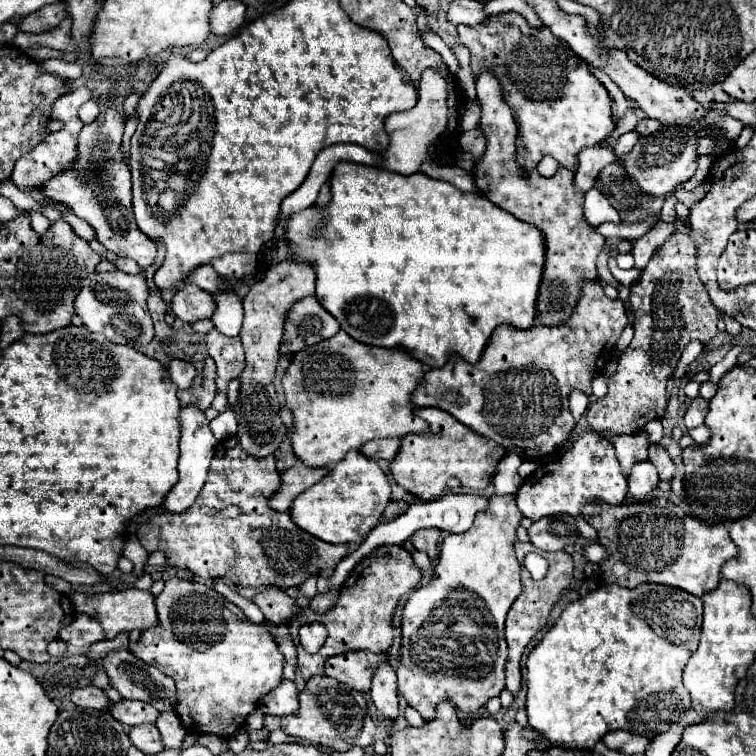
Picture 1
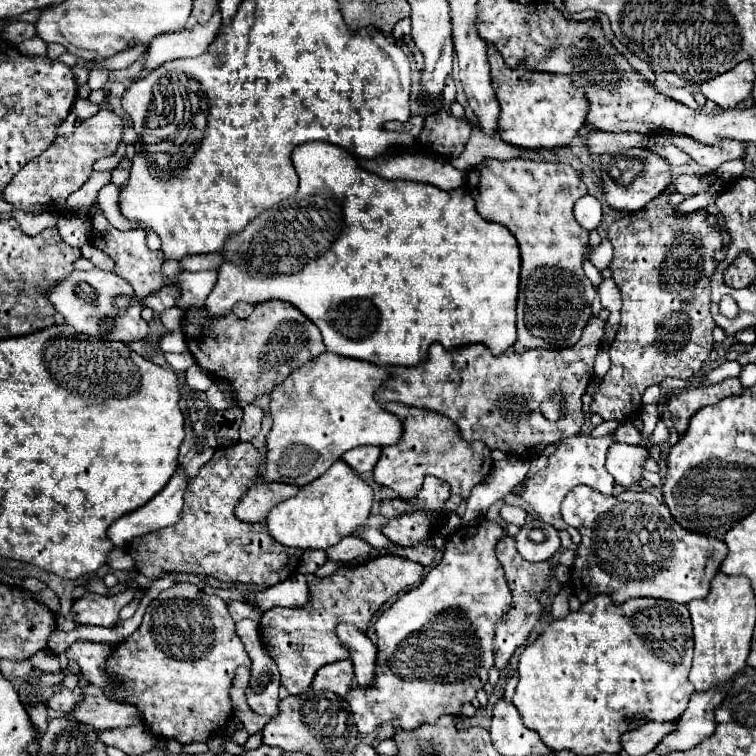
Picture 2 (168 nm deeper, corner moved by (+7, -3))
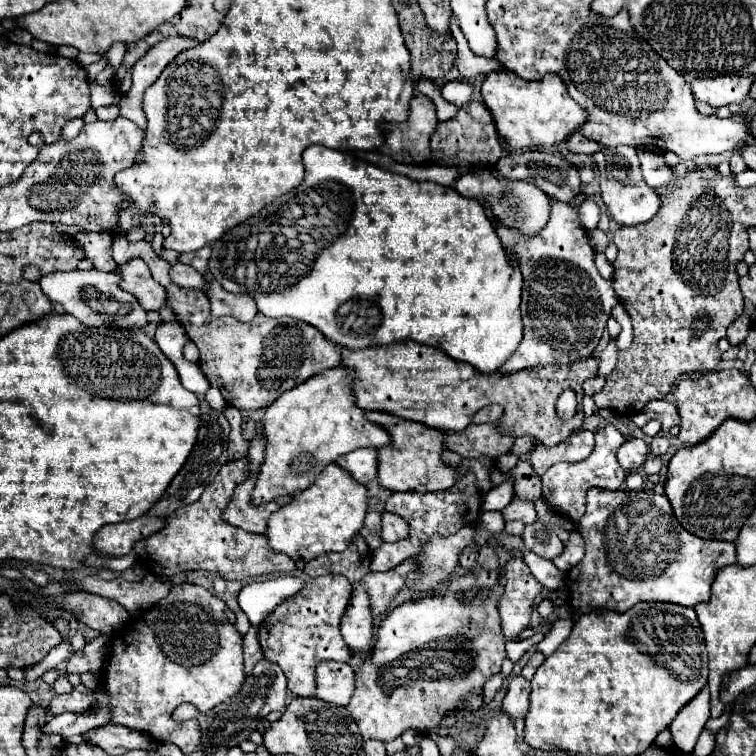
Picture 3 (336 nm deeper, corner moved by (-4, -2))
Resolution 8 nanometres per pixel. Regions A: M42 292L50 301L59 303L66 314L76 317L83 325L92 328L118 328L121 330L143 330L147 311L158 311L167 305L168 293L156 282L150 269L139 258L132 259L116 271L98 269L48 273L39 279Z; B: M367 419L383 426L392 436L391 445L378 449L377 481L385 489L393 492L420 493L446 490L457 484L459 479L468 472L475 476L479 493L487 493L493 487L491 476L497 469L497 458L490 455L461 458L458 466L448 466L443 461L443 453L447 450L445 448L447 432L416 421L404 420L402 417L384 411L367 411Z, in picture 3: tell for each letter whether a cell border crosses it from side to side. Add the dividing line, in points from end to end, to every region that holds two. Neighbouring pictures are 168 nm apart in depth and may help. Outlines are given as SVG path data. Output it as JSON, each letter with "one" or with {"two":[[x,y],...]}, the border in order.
{"A":{"two":[[115,271],[121,277],[119,284],[131,292],[146,311]]},"B":"one"}

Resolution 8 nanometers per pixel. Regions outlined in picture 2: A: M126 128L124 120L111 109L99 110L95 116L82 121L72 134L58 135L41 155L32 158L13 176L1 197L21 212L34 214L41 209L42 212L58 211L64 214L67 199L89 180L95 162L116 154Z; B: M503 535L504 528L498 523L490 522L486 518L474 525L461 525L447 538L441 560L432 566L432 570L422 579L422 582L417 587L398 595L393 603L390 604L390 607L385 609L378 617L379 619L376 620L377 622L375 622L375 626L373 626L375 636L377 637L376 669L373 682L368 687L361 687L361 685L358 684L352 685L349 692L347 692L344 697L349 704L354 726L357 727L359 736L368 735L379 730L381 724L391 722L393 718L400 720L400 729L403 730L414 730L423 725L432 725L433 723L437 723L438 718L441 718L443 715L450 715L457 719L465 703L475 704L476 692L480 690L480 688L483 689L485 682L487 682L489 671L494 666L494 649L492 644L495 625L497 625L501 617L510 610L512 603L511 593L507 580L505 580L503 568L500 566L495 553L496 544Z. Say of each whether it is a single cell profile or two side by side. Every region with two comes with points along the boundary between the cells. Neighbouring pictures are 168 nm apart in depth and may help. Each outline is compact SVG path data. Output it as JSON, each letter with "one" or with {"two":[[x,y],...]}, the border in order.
{"A":"one","B":"one"}

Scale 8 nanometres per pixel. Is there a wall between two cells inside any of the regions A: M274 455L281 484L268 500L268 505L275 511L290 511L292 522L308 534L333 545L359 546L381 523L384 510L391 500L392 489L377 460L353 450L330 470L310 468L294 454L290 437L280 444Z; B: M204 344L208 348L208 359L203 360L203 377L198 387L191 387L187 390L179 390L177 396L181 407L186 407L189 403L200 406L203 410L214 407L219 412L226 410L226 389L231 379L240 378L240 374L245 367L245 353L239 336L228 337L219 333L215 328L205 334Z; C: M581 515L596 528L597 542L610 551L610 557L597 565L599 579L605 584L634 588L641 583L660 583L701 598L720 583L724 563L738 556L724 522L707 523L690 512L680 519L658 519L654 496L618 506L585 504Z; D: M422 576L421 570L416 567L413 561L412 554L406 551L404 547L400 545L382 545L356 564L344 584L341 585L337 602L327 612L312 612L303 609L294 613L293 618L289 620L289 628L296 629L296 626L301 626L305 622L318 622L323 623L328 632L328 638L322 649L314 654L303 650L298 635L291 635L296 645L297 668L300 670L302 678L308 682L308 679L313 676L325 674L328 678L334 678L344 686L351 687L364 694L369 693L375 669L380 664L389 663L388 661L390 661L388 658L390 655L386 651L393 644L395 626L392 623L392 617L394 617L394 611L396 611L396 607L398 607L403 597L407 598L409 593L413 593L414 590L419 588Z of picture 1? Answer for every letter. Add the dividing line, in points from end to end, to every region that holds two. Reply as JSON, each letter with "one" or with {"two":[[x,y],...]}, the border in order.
{"A":{"two":[[329,470],[319,481],[306,488],[290,504],[289,510]]},"B":{"two":[[208,356],[216,365],[216,389],[211,405]]},"C":"one","D":{"two":[[385,652],[351,649],[332,654],[324,662],[325,673]]}}

